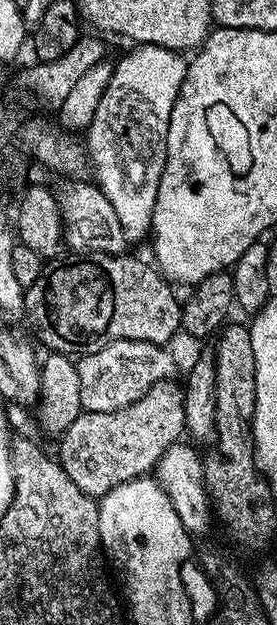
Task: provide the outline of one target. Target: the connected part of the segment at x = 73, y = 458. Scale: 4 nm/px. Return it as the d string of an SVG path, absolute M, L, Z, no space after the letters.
M173 379L153 384L136 402L115 412L83 411L57 441L56 459L84 494L101 498L116 486L153 473L166 450L186 432L184 388Z

